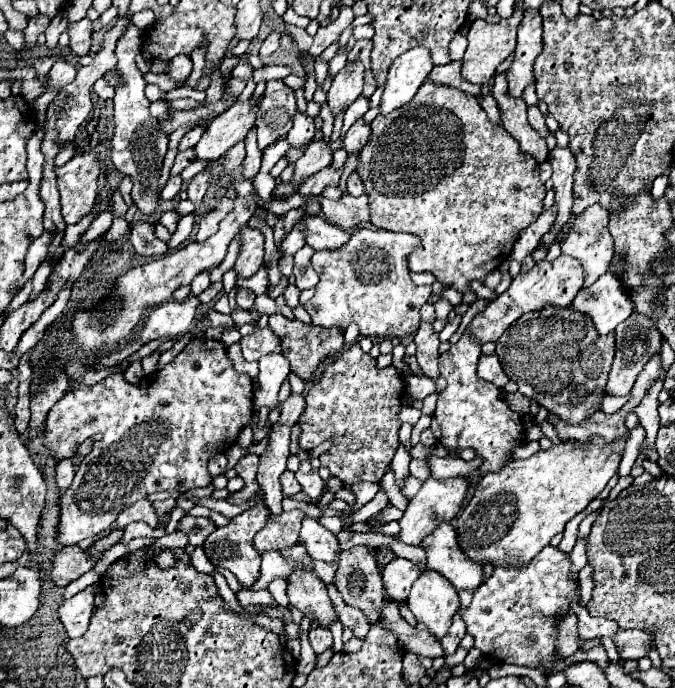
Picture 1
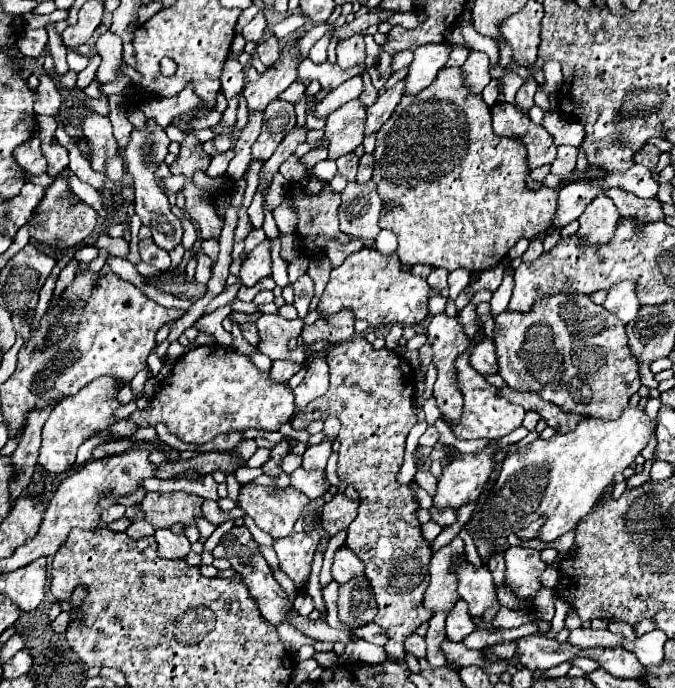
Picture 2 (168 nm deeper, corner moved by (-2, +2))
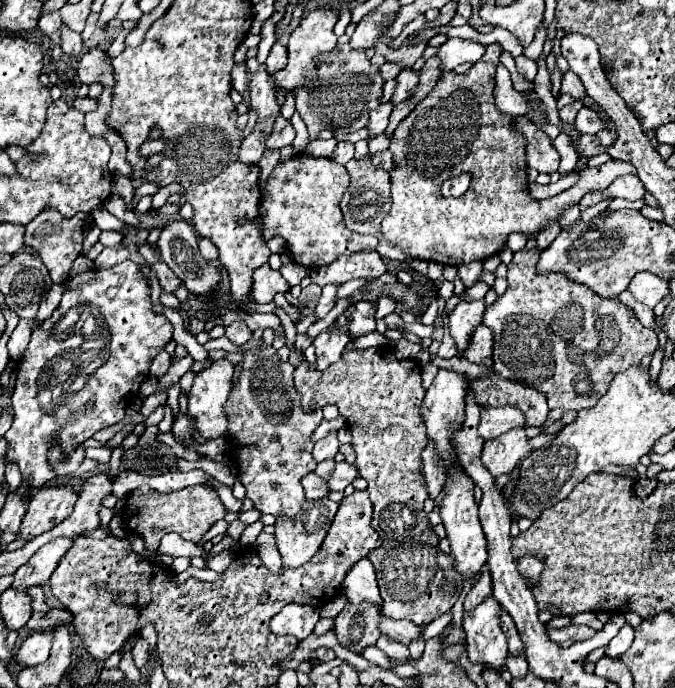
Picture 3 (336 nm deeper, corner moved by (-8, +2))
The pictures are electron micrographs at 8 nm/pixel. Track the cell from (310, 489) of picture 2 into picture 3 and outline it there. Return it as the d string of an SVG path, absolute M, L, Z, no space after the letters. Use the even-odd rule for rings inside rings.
M338 462L330 480L328 480L328 486L330 490L344 490L346 486L350 486L354 482L354 478L358 476L358 468L354 464L348 464L348 462Z

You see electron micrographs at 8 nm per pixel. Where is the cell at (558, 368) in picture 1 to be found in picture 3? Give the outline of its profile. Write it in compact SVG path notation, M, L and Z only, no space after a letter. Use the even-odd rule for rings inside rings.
M540 248L514 252L506 274L508 290L484 314L484 324L494 334L494 370L506 380L540 390L550 410L586 410L607 392L616 372L652 354L658 338L618 298L600 298L560 272L540 274L536 270L540 252Z

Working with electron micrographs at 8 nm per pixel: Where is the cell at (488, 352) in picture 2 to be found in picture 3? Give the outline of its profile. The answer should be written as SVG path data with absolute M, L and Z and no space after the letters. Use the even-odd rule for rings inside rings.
M480 324L472 332L472 342L468 344L468 350L464 350L464 358L492 368L492 344L492 332L484 324Z

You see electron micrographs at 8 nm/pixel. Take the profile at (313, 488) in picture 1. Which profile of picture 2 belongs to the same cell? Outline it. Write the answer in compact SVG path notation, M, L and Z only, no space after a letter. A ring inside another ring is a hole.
M322 442L318 446L308 446L302 456L302 468L304 470L324 470L330 454L332 454L330 442Z

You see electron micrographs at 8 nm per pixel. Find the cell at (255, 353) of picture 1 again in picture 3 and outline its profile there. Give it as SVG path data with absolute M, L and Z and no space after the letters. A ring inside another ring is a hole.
M336 284L324 286L322 296L320 296L320 304L316 306L316 312L314 312L318 318L324 318L334 308L334 304L336 304L336 292L338 292Z

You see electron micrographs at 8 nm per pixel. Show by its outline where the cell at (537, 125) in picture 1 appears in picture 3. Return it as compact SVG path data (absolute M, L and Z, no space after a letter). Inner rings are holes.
M524 54L516 58L516 68L518 68L518 72L520 72L524 78L530 78L530 80L532 80L532 78L536 76L536 62L530 60L530 58L526 58Z

